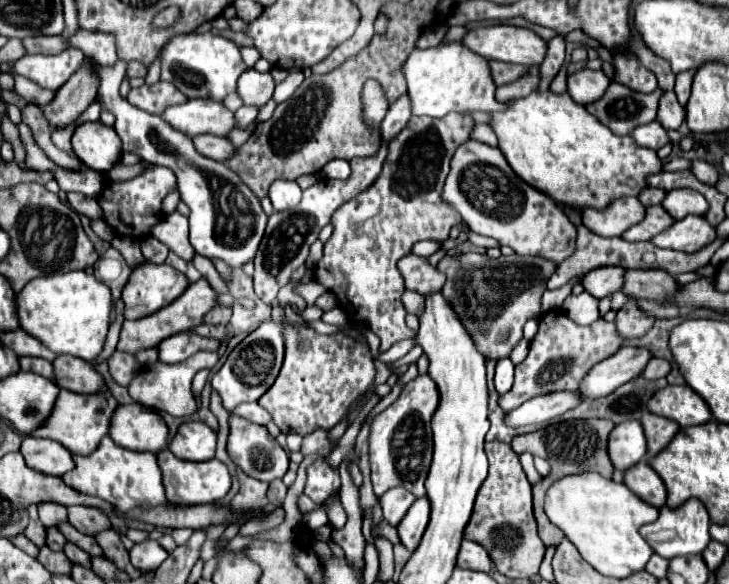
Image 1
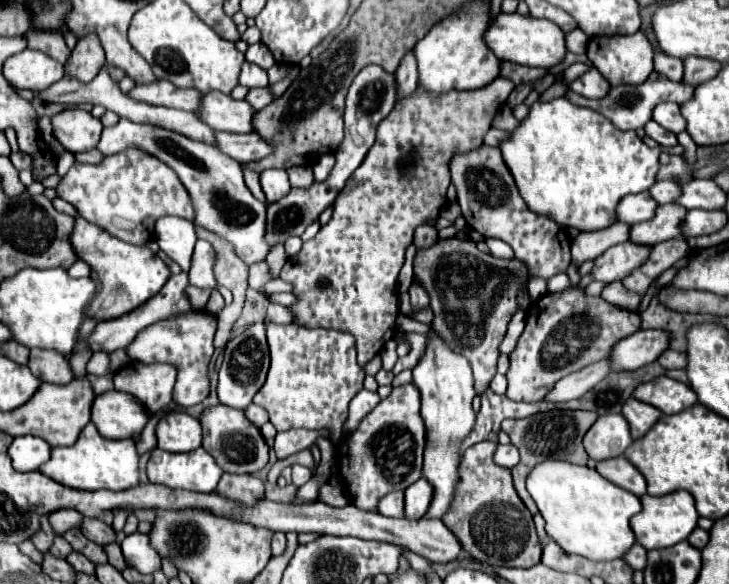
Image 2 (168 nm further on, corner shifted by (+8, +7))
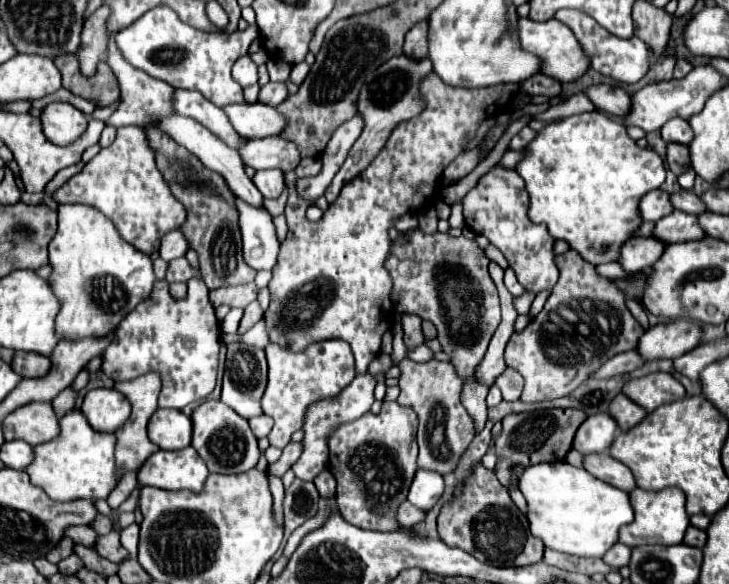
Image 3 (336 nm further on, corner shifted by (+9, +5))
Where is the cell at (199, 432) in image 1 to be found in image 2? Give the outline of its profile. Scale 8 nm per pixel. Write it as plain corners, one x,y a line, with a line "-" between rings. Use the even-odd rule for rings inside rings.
171,412
159,420
157,446
167,452
193,452
201,446
201,424
187,412

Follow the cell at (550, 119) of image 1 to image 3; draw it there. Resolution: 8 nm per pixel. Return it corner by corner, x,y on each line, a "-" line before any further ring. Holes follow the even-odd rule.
598,110
568,116
538,132
534,142
526,148
524,160
516,166
516,172
524,178
530,194
530,220
534,224
544,224
554,240
566,240
572,250
582,254
582,258
594,266
618,262
620,248
642,224
642,216
638,212
642,196
660,188
666,178
662,158
650,148
638,148
626,134
626,126
620,120

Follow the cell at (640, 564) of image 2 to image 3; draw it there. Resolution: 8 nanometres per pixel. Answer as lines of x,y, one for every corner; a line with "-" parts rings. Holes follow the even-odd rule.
616,542
616,544
602,556
602,560
604,560
608,566
622,568
622,566
626,566
628,560
630,560
630,548
624,546
624,544
620,544
620,542

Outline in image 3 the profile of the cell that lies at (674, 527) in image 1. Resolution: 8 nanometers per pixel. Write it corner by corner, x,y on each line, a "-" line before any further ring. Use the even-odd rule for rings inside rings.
634,488
628,492
630,504
634,508
634,522
628,526
622,526
618,532
618,540
630,548
642,546
642,544
680,544
684,538
686,528
690,526
688,514
684,510
684,494
678,488
666,488
660,492
646,492
642,488

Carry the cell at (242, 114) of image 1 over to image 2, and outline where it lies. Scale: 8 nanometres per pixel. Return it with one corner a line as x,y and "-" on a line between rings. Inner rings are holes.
255,88
255,90
249,90
249,92
247,92
245,100
249,102
249,106
251,106
253,110
261,110
261,108
265,108
265,104
271,102
273,98
271,98
271,94
269,94
267,88

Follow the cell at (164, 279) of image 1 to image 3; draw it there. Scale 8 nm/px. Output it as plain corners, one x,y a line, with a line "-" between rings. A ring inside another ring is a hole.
60,204
58,206
58,232
48,246
48,260
52,274
48,276
48,284
60,300
60,312
56,316
56,332
62,340
76,338
102,338
116,330
122,318
138,306
144,298
148,298
156,278
152,272
150,256
142,254
134,246
130,246
114,222
86,204

